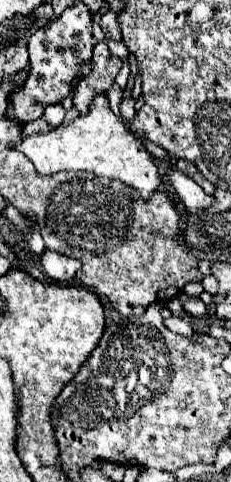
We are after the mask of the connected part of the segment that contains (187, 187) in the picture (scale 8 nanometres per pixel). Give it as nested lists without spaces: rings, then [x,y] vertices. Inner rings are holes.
[[[176,169],[170,173],[170,183],[172,183],[178,197],[182,199],[182,203],[186,205],[186,209],[190,213],[206,211],[210,205],[214,205],[212,195],[208,195],[198,183],[194,183],[188,175],[184,175],[184,173],[176,171]]]

